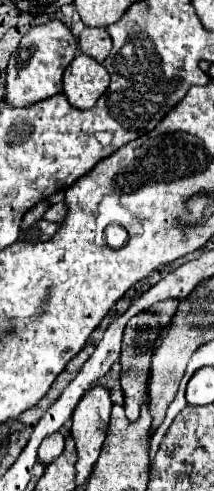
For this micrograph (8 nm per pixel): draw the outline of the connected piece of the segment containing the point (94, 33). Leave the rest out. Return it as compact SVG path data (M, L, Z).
M84 28L84 32L78 38L78 44L86 56L98 62L104 62L112 50L112 40L106 28Z

